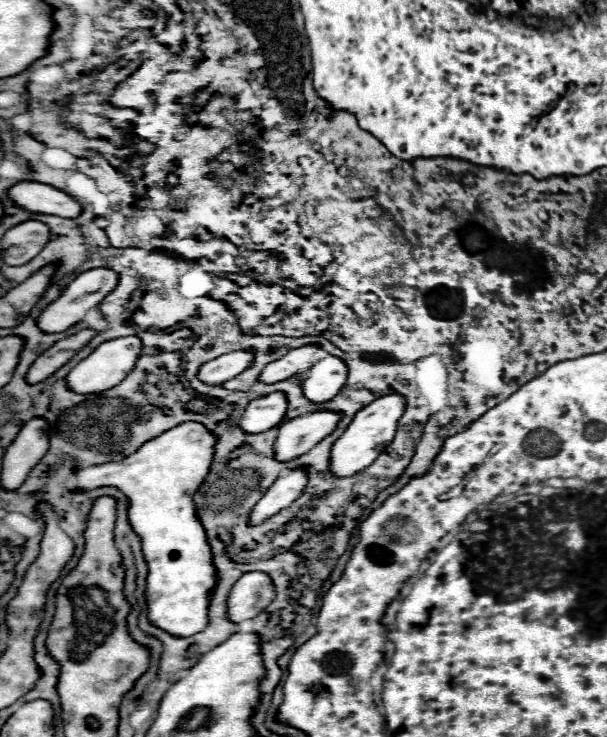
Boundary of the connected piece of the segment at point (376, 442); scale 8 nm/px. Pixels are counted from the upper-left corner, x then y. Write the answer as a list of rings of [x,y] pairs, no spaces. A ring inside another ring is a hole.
[[[386,395],[386,397],[374,399],[370,405],[360,409],[354,415],[352,423],[346,427],[346,431],[340,435],[340,439],[336,439],[332,445],[332,451],[330,451],[332,475],[334,477],[352,477],[354,473],[368,467],[376,459],[376,455],[380,455],[380,451],[384,451],[384,447],[388,447],[388,443],[394,439],[396,425],[404,413],[404,407],[406,407],[404,397]]]

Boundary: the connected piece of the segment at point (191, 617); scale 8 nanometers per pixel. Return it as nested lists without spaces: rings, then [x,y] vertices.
[[[186,421],[146,441],[136,453],[126,455],[120,461],[110,461],[102,465],[80,465],[74,469],[74,491],[116,487],[126,495],[128,523],[142,541],[142,555],[148,565],[144,591],[148,605],[148,621],[178,639],[192,637],[204,631],[204,627],[208,625],[208,591],[212,591],[212,553],[208,551],[208,539],[204,539],[204,527],[200,527],[200,521],[194,513],[192,495],[208,475],[208,467],[212,463],[212,443],[216,443],[216,437],[202,423]]]

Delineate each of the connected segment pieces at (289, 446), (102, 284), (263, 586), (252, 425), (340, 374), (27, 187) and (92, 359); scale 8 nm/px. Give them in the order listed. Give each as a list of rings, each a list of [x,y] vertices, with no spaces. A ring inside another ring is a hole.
[[[314,411],[304,417],[284,421],[278,427],[278,437],[274,443],[274,459],[290,461],[308,453],[316,443],[336,429],[340,415],[332,411]]]
[[[102,267],[80,273],[74,281],[68,283],[68,287],[62,291],[62,295],[58,299],[54,299],[46,309],[42,309],[42,313],[36,319],[38,329],[42,333],[62,333],[62,331],[70,329],[72,325],[80,323],[82,317],[86,315],[86,311],[92,309],[92,307],[96,307],[116,287],[116,283],[118,283],[116,273],[108,271],[108,269],[102,269]]]
[[[252,571],[244,573],[232,587],[228,595],[228,619],[232,623],[242,623],[246,619],[256,617],[260,611],[266,609],[266,605],[274,599],[274,587],[272,579],[268,575]]]
[[[272,393],[266,397],[260,397],[256,401],[250,401],[244,409],[238,427],[244,433],[262,433],[272,427],[278,427],[284,421],[286,411],[286,397],[284,393]]]
[[[328,355],[308,369],[308,377],[302,383],[302,393],[314,405],[326,403],[344,387],[346,375],[346,363],[338,357]]]
[[[20,181],[12,185],[8,189],[8,197],[16,207],[26,209],[30,213],[76,217],[82,211],[70,195],[38,181]]]
[[[118,337],[118,339],[110,339],[102,345],[98,345],[86,359],[82,359],[68,375],[66,375],[66,385],[70,391],[74,393],[102,393],[106,389],[112,389],[114,385],[118,385],[136,365],[138,353],[142,351],[140,339],[136,337]]]

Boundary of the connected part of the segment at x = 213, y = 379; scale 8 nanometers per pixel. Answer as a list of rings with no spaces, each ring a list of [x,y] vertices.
[[[232,351],[204,363],[198,371],[198,379],[206,385],[222,385],[228,379],[240,375],[246,367],[250,367],[250,363],[252,363],[250,351]]]

